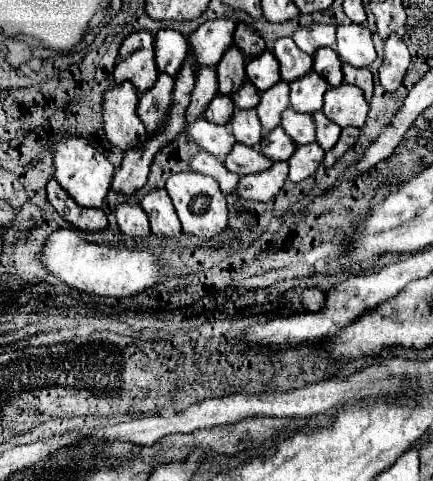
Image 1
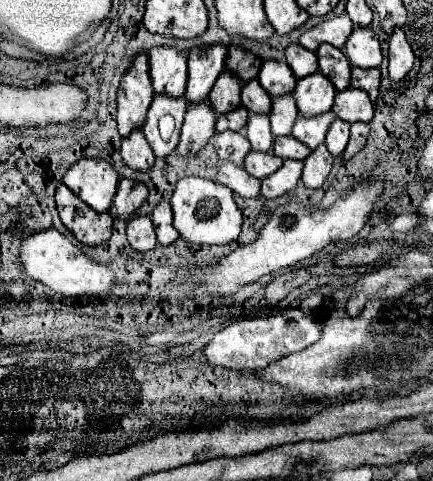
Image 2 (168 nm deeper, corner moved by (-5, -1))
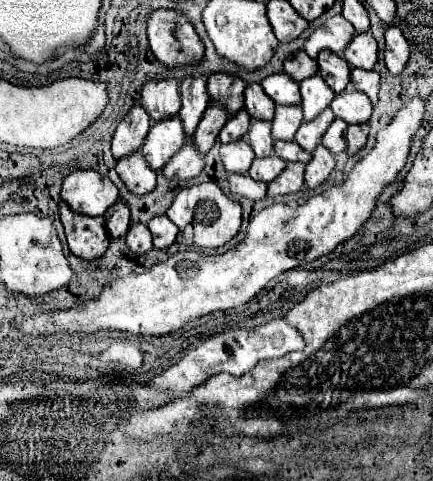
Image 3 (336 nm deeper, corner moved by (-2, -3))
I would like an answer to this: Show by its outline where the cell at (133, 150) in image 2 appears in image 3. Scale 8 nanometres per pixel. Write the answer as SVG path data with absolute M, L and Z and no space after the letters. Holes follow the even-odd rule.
M140 151L118 159L116 173L136 195L144 195L156 187L156 173L152 171L152 167L146 165L146 159L144 155L140 155Z

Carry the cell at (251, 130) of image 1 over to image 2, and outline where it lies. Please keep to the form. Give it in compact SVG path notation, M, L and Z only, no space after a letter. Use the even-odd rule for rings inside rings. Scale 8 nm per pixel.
M251 113L247 127L245 127L245 133L247 133L247 139L249 139L253 151L269 151L273 141L275 141L267 115Z

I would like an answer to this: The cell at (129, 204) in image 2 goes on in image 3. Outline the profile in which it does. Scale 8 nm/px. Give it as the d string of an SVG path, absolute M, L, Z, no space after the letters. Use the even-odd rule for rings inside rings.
M120 199L118 203L114 203L106 213L104 213L104 219L106 219L106 229L110 233L110 237L124 237L128 227L130 227L130 211L128 211L128 205Z

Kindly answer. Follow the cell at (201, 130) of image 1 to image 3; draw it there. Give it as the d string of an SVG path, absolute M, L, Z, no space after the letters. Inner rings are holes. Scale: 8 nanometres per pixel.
M238 139L238 141L222 145L220 147L220 157L222 157L222 163L224 163L226 171L230 171L230 173L246 173L256 155L254 155L252 147L244 139Z

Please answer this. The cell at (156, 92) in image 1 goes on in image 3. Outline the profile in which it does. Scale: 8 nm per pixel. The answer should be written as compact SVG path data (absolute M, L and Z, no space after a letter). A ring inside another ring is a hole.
M168 117L162 121L156 121L142 145L142 155L146 157L148 165L152 169L162 169L170 157L182 147L184 143L184 127L180 123L180 117Z

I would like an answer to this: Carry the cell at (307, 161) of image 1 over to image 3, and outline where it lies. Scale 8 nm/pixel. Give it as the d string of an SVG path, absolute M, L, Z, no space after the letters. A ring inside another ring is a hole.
M318 145L316 151L312 153L312 161L306 165L306 175L304 175L306 185L310 189L318 187L328 179L332 169L334 169L334 155L324 145Z

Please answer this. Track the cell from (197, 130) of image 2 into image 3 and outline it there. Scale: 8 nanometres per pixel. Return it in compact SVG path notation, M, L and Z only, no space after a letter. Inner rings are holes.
M186 137L184 147L164 165L162 173L166 177L178 177L178 179L192 179L198 177L204 169L204 155L198 151L194 137Z

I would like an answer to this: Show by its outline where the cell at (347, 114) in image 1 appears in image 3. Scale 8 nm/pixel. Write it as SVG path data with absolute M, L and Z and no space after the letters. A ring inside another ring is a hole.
M346 89L344 93L336 95L334 101L330 103L330 109L334 111L336 117L344 119L350 125L366 123L372 115L372 103L370 103L368 95L356 91L356 89Z

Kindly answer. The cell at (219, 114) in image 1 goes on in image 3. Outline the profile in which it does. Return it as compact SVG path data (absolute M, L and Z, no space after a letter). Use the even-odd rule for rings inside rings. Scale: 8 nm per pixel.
M240 109L240 111L238 111L236 115L232 115L232 117L228 119L228 123L222 127L218 139L220 139L222 143L236 141L236 139L240 139L240 137L248 131L248 125L250 125L250 115L248 115L244 109Z

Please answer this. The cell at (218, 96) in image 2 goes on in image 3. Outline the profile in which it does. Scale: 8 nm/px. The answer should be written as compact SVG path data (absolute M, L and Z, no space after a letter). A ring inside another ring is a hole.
M212 103L208 105L208 109L204 111L204 117L194 133L196 145L202 153L208 153L210 147L214 145L220 129L224 127L224 123L228 121L228 111L224 111L224 107L212 107Z

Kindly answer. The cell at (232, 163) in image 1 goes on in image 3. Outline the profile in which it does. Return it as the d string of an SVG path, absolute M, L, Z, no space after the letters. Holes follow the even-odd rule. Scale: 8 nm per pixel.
M272 155L272 157L264 157L264 159L254 159L252 161L252 167L250 167L250 177L254 181L264 181L264 183L270 183L272 179L276 179L280 175L280 171L286 167L286 161Z

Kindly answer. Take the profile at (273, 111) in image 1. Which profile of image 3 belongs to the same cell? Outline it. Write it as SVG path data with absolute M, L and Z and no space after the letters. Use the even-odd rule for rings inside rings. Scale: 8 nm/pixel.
M276 105L276 115L272 119L272 137L282 141L294 141L294 133L302 123L300 105Z

